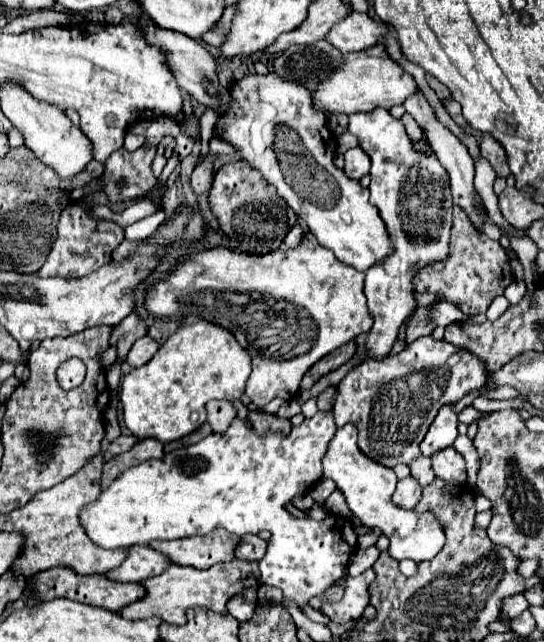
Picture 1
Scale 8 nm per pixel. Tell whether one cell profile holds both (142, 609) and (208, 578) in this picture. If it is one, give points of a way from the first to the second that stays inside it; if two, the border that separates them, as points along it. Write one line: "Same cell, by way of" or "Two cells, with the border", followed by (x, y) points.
Same cell, by way of (152, 602)

